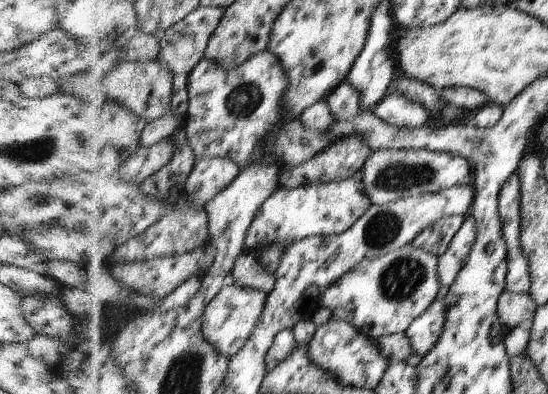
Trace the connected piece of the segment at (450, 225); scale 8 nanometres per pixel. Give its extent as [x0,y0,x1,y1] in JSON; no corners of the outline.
[411,214,465,258]

